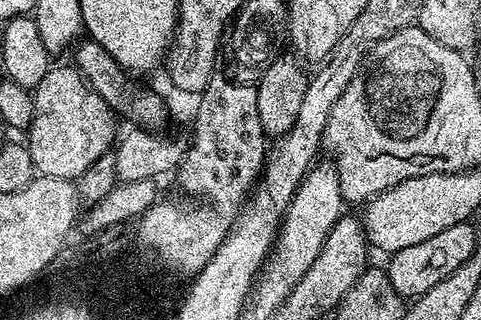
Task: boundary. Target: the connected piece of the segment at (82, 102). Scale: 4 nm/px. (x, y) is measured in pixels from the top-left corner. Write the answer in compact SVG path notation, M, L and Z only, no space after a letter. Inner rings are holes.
M52 66L45 74L45 78L41 78L41 82L34 88L33 95L35 98L33 118L31 127L25 132L25 136L27 136L25 143L33 158L36 173L40 176L52 176L72 182L78 181L79 176L85 174L85 170L89 170L89 166L93 162L97 162L97 158L106 156L112 151L117 140L116 113L102 100L101 94L95 93L91 89L75 66L69 66L69 68Z

